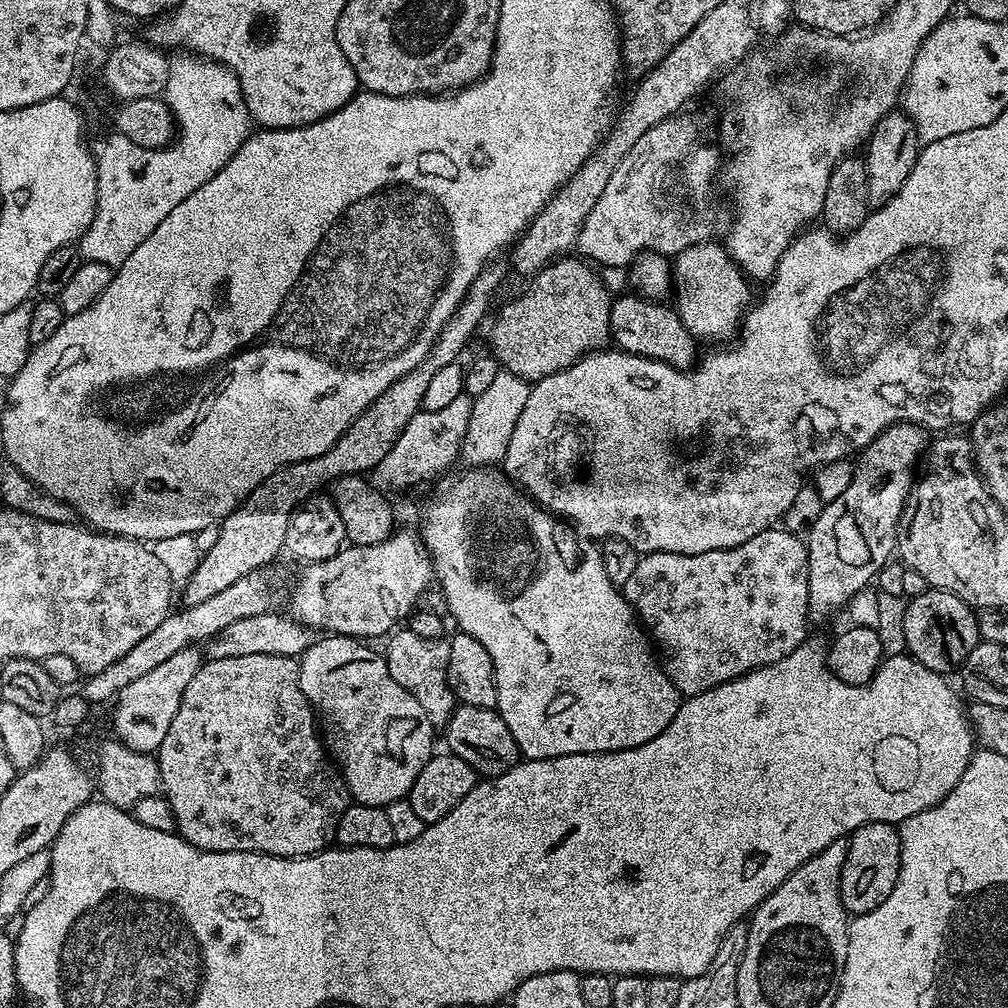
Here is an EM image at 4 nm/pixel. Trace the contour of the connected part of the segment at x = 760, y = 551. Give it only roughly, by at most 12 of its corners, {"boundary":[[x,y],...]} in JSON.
{"boundary":[[780,526],[641,555],[622,591],[684,698],[810,636]]}

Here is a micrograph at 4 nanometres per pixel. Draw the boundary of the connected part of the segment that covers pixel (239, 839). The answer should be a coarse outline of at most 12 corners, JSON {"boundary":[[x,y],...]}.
{"boundary":[[291,656],[201,663],[155,753],[207,852],[313,856],[350,803]]}

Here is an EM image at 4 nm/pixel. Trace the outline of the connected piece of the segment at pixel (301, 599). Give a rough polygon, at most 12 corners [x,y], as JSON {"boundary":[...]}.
{"boundary":[[415,531],[305,568],[292,619],[387,637],[434,584]]}

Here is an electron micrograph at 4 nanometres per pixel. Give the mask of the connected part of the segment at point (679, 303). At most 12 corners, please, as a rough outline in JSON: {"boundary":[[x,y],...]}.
{"boundary":[[725,245],[674,257],[674,309],[696,338],[740,324],[753,299]]}

